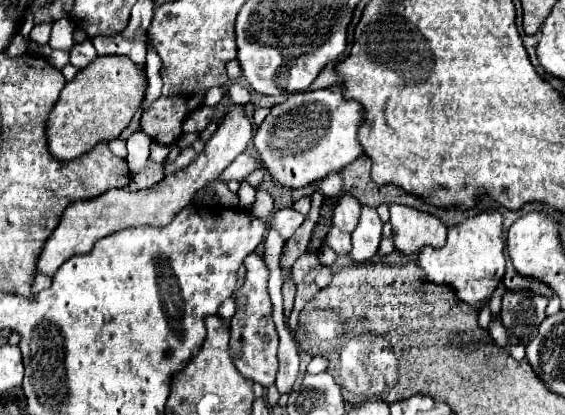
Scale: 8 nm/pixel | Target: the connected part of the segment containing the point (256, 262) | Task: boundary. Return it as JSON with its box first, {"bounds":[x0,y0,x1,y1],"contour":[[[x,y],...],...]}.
{"bounds":[231,254,279,388],"contour":[[[249,254],[243,262],[247,266],[247,280],[245,284],[235,292],[235,304],[237,304],[237,312],[231,318],[231,358],[233,364],[237,366],[237,370],[261,384],[263,388],[269,388],[271,384],[275,384],[275,376],[277,376],[277,368],[279,368],[279,358],[277,358],[277,350],[279,350],[279,334],[273,322],[273,306],[271,306],[271,298],[267,292],[267,278],[269,278],[269,270],[263,262],[263,258],[259,254]]]}

